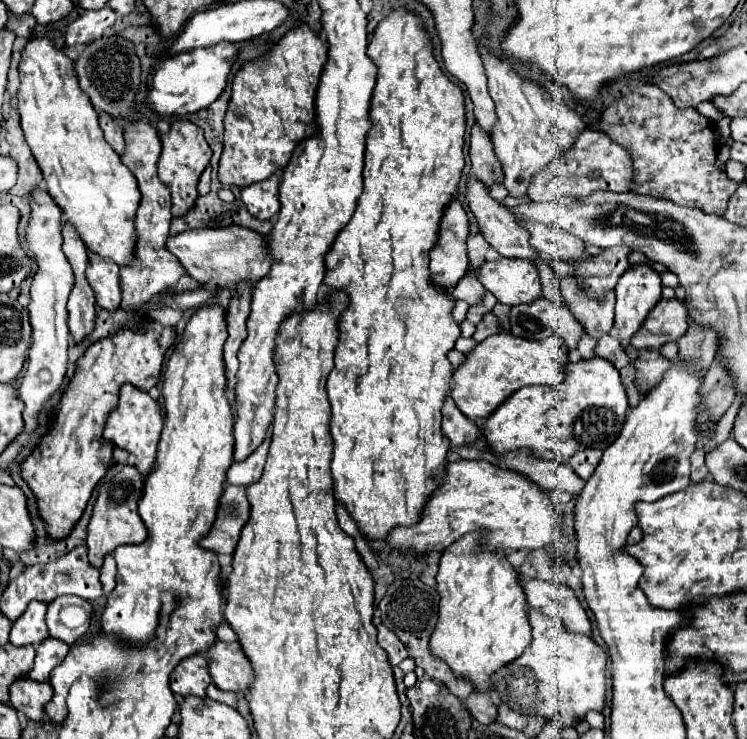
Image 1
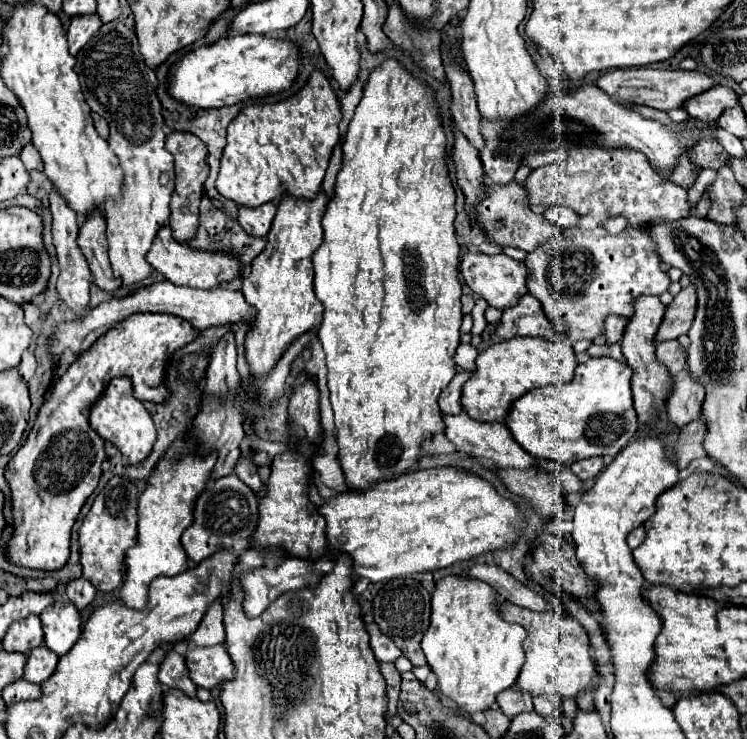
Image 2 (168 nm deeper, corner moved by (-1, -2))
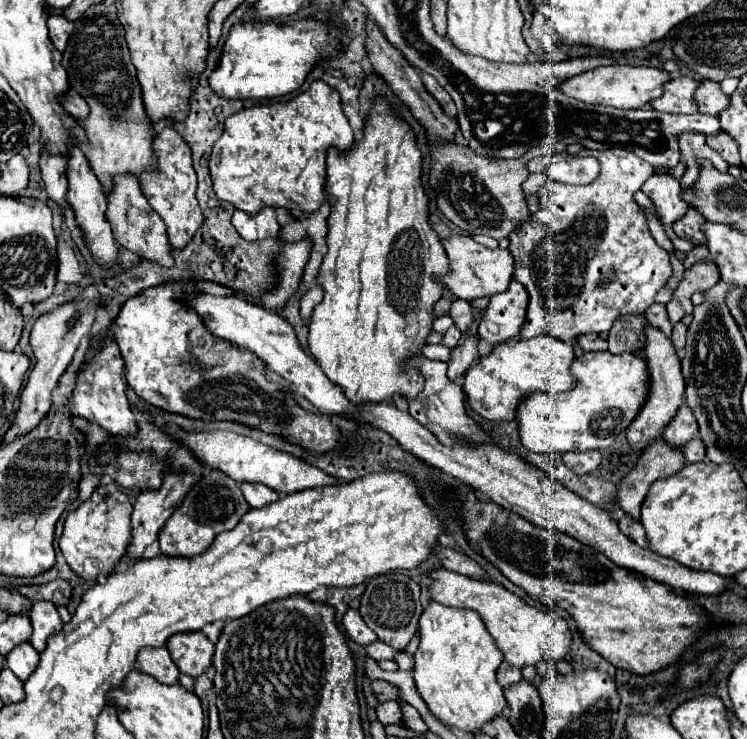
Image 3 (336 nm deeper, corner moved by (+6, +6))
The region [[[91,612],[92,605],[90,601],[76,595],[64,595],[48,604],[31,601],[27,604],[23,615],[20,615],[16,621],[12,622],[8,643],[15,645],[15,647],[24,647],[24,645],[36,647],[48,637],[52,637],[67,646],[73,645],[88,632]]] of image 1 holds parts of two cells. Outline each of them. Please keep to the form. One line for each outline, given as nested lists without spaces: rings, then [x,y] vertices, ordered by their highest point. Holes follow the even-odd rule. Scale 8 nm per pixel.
[[[64,595],[48,603],[46,624],[53,639],[73,645],[89,629],[92,605],[76,595]]]
[[[31,601],[27,604],[25,612],[16,621],[12,622],[9,633],[9,642],[15,647],[31,645],[36,647],[48,639],[46,612],[48,604],[40,601]]]

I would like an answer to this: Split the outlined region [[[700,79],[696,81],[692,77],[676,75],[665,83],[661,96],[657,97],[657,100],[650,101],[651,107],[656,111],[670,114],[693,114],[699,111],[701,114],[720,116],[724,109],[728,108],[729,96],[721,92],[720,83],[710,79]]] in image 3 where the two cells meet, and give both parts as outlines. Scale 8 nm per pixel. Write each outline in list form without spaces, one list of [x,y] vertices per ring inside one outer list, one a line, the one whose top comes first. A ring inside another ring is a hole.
[[[676,75],[665,83],[663,92],[657,100],[650,101],[651,107],[663,113],[693,114],[698,112],[694,102],[694,92],[700,81],[692,77]]]
[[[700,78],[700,84],[694,92],[694,102],[699,113],[720,116],[729,105],[729,96],[721,92],[720,83]]]

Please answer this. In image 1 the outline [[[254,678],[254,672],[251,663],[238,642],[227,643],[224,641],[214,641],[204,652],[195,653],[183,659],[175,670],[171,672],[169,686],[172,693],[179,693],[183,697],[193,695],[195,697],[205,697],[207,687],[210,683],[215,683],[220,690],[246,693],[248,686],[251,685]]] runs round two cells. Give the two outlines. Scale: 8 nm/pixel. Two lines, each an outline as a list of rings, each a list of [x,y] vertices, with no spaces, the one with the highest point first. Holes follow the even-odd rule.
[[[214,641],[204,656],[212,683],[223,691],[246,693],[254,672],[238,642]]]
[[[195,653],[183,659],[175,666],[169,678],[172,693],[179,693],[183,697],[187,695],[205,697],[210,683],[212,683],[211,676],[202,653]]]

